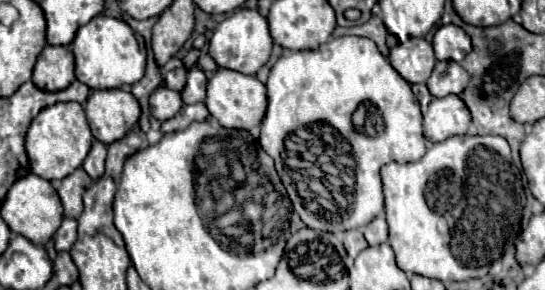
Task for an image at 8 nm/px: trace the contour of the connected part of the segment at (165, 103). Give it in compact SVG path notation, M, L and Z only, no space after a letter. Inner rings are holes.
M158 88L154 90L154 94L150 96L150 114L164 122L168 118L174 118L178 114L178 110L182 108L182 98L180 92L170 90L170 88Z

